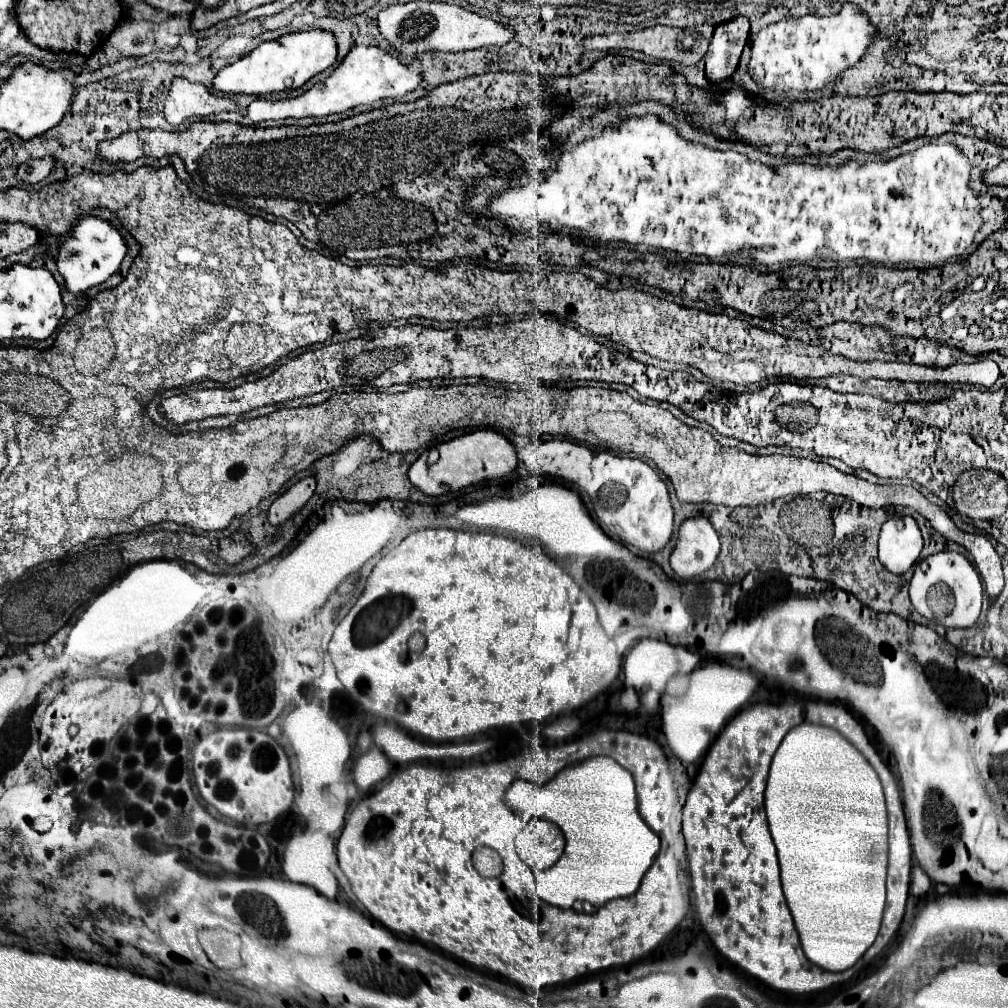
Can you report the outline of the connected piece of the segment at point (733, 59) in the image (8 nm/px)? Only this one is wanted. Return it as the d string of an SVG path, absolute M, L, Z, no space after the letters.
M736 16L714 28L712 48L708 50L708 80L722 82L730 78L740 62L748 40L750 24L746 16Z

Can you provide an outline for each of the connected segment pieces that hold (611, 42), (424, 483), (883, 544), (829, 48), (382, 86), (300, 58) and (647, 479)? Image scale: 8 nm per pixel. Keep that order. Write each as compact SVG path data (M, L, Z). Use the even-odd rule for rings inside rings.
M588 34L582 38L580 46L584 46L586 52L624 48L624 34Z
M492 428L476 430L476 432L464 434L460 438L442 442L438 446L438 452L440 452L440 458L438 458L436 464L428 464L428 452L422 452L408 470L410 482L428 496L440 496L446 490L456 492L464 486L476 484L476 482L486 480L486 478L506 476L518 464L516 448L506 440L506 436L502 436L500 432L496 432Z
M894 516L882 524L878 554L892 574L904 574L920 556L922 534L912 516Z
M846 4L834 16L800 16L784 18L760 30L752 44L752 60L748 66L750 76L766 88L776 88L786 94L802 94L822 90L828 82L836 80L846 68L854 66L868 46L874 42L876 28L868 18Z
M356 46L348 52L346 60L324 80L324 82L318 82L314 84L310 90L306 90L304 94L300 96L294 96L294 98L282 98L282 100L268 100L268 98L256 98L250 108L248 108L248 116L254 124L258 122L264 122L264 120L284 120L284 118L306 118L306 116L316 116L316 118L322 118L322 116L328 116L328 114L336 114L336 112L346 112L354 106L360 106L360 104L374 104L378 100L390 100L390 98L402 98L404 94L416 90L422 82L424 74L422 74L422 62L420 60L412 60L410 64L408 62L402 62L398 54L392 54L384 48L378 48L378 46Z
M310 30L284 34L282 38L262 42L250 54L242 56L234 64L222 68L214 78L214 88L226 94L270 94L300 88L312 76L324 72L336 62L338 46L336 36L326 30Z
M546 440L536 444L530 454L526 454L526 450L520 454L530 472L560 476L582 486L592 498L596 516L606 524L610 536L622 544L652 554L662 550L672 538L672 504L668 488L648 462L630 456L614 456L606 450L594 452L570 440Z

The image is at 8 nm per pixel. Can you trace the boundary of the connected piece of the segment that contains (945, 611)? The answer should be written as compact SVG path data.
M936 552L920 560L910 580L910 600L918 614L946 628L970 628L980 616L982 584L976 568L960 552Z

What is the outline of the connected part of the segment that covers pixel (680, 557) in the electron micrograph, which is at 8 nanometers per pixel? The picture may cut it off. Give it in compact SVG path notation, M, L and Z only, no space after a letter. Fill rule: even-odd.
M706 516L686 518L678 528L676 546L670 554L670 566L674 572L690 580L706 572L718 558L720 540Z

